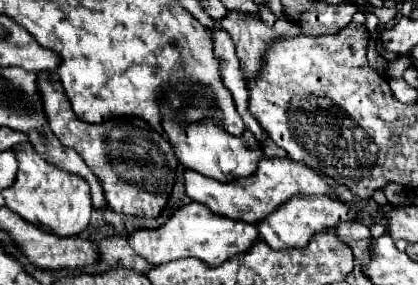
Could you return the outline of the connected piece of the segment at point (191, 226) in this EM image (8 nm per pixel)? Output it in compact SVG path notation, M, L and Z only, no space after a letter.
M191 202L179 208L163 226L141 228L127 236L129 246L151 264L165 264L171 260L181 260L195 256L209 266L221 266L233 254L245 252L257 240L257 226L249 222L237 222L219 214L213 214L207 206Z

